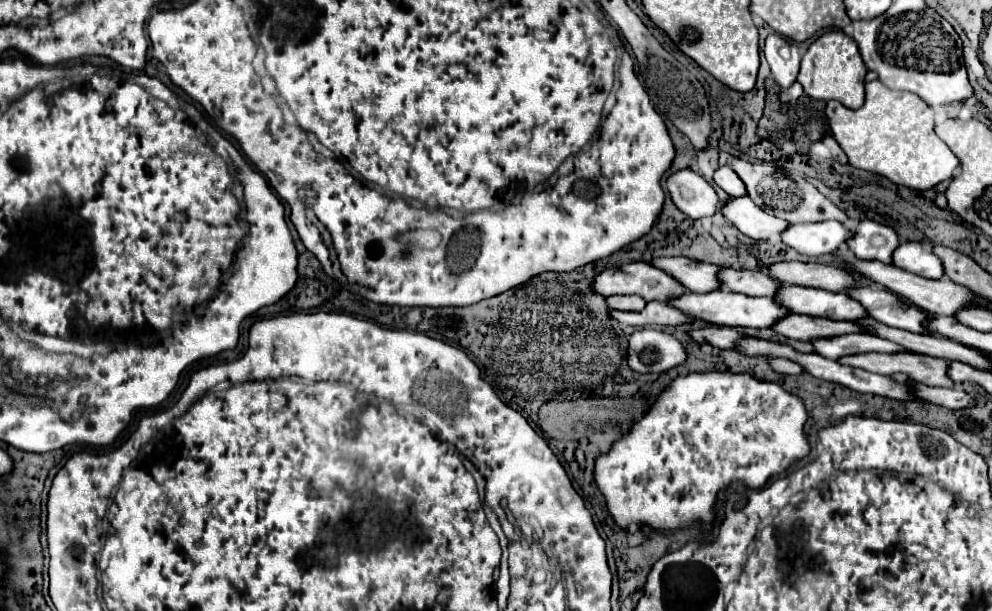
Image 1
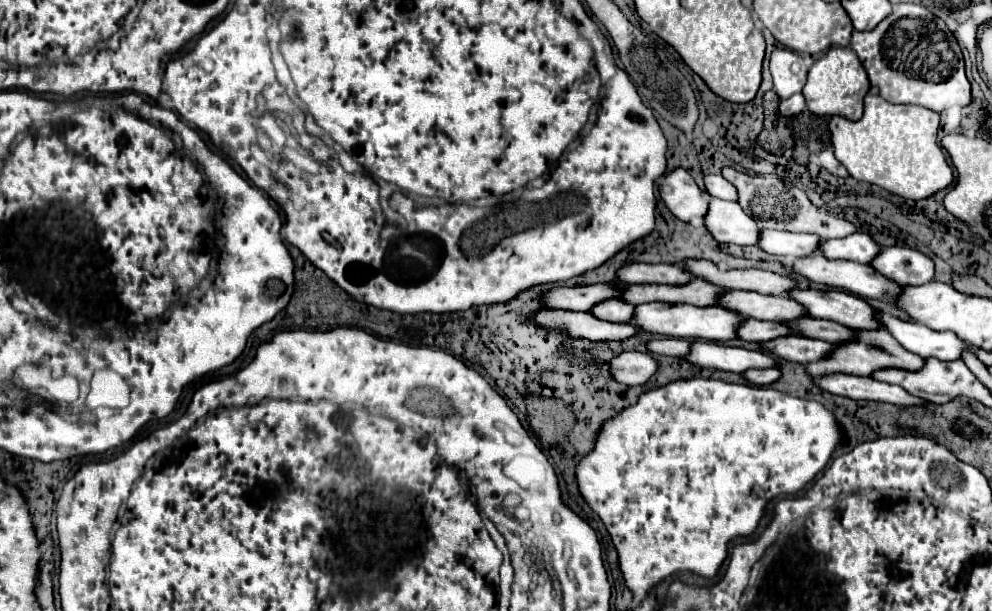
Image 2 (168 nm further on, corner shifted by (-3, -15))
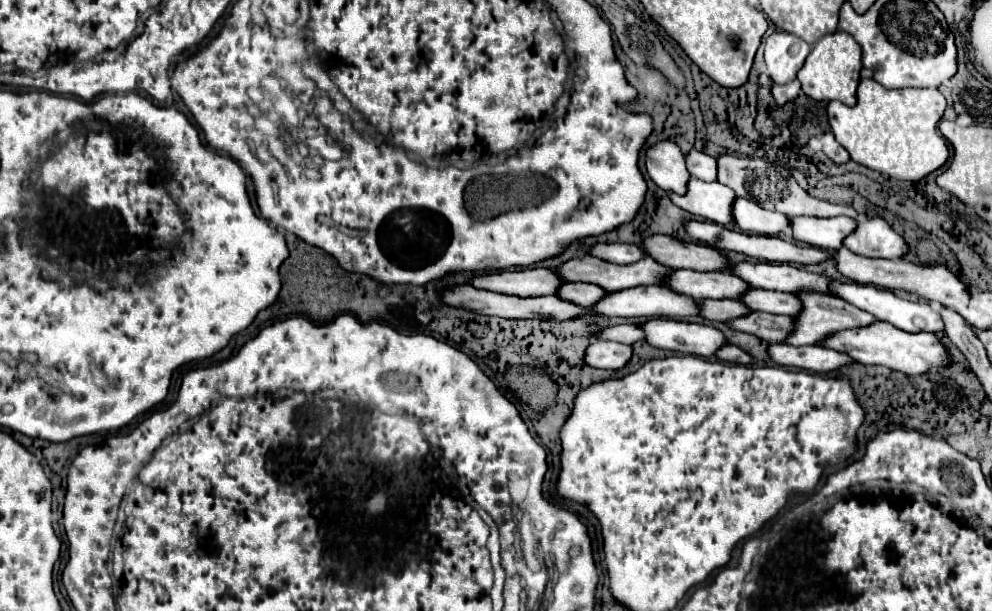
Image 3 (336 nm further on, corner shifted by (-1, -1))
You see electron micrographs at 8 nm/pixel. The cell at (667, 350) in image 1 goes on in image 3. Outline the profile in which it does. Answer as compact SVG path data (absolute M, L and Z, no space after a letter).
M594 340L588 344L584 352L584 362L592 368L602 370L618 370L622 368L632 356L632 346L628 344L616 344L606 340Z

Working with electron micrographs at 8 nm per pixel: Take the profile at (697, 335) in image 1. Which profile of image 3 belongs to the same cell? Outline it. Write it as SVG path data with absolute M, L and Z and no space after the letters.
M608 326L602 332L598 332L594 338L622 342L622 344L634 344L634 342L644 338L644 332L636 326Z

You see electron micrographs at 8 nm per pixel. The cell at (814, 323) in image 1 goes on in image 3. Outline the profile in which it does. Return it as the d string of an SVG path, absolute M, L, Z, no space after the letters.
M700 300L698 302L698 316L706 318L706 320L718 320L724 322L724 318L736 318L736 314L748 314L750 310L746 306L742 306L742 302L738 300Z

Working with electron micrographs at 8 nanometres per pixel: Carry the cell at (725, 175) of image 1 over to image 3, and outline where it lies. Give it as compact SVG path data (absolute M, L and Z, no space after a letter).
M690 150L686 154L686 166L688 166L688 172L704 182L712 182L716 180L716 158L704 154L704 152L698 152L698 150Z

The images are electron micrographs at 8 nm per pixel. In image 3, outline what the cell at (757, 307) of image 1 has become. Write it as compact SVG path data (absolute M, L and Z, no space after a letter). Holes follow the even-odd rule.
M634 286L628 290L608 292L592 306L592 312L602 316L624 318L684 318L696 316L692 298L676 294L666 286ZM644 312L672 312L672 314L644 314Z

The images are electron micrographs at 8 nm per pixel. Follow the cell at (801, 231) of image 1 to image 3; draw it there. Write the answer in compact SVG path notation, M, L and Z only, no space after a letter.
M746 198L734 200L732 220L734 220L734 226L740 228L742 232L766 234L766 236L776 236L782 228L788 226L788 216L780 212L764 210L760 204Z

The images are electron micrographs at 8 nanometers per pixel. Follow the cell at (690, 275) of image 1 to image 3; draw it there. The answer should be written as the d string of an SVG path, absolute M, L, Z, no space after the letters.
M596 242L588 250L588 256L600 258L600 260L606 260L612 264L632 264L632 262L638 262L644 256L644 252L636 244L622 244L622 242L600 244L600 242Z

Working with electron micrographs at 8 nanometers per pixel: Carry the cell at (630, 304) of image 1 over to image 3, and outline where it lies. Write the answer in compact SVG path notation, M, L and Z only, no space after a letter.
M566 282L566 286L562 284L556 290L556 296L560 300L572 302L572 304L576 304L580 308L590 308L604 294L606 294L606 290L600 290L598 286L592 286L592 284L576 284L576 282Z

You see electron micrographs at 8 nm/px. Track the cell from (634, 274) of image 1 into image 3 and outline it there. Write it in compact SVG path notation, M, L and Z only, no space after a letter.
M528 268L520 272L472 276L470 284L478 290L490 290L490 292L500 292L500 294L544 296L544 294L552 294L552 290L562 286L564 280L560 280L548 268Z

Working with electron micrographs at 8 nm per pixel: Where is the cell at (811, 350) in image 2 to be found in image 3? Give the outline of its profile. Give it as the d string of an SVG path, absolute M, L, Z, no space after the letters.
M750 312L738 318L732 318L726 322L728 328L756 334L758 338L766 342L784 342L784 338L792 332L794 320L790 316L778 316L778 314L766 314L766 312Z

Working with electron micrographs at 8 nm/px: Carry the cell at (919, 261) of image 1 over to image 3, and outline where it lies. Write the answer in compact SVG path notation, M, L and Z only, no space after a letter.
M870 218L866 222L858 222L856 230L848 234L842 242L850 252L868 256L868 258L888 258L896 260L908 252L908 246L900 234L896 234L886 220Z

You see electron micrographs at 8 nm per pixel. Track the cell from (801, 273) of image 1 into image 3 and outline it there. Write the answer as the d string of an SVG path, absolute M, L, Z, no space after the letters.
M654 234L650 238L644 238L640 248L644 250L646 256L672 270L690 268L690 270L710 272L710 270L728 268L728 258L722 256L718 250L712 250L710 246L696 242L684 242L664 234Z

